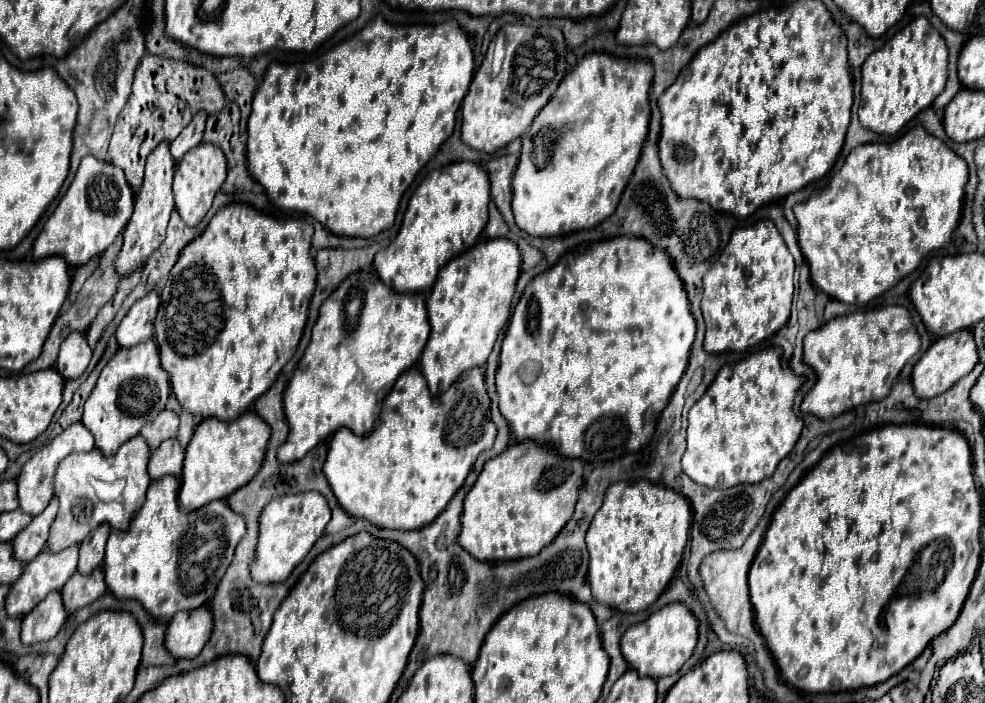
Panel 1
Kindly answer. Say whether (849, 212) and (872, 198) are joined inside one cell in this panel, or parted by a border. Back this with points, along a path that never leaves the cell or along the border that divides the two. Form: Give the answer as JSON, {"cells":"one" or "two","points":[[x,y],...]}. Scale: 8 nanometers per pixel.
{"cells":"one","points":[[859,210],[867,210]]}

